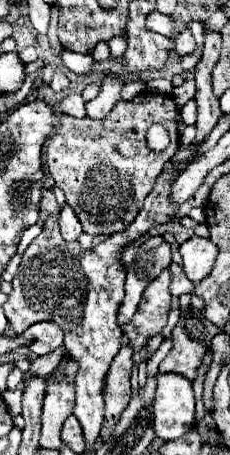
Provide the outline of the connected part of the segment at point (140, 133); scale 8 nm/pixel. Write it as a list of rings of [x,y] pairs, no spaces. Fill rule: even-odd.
[[[143,91],[133,101],[119,101],[105,121],[61,115],[61,125],[49,139],[47,167],[55,185],[63,189],[83,231],[93,237],[113,235],[133,223],[149,189],[153,189],[157,173],[161,173],[165,161],[177,153],[177,147],[179,129],[175,121],[175,101],[165,95]],[[155,123],[163,125],[171,135],[171,145],[159,155],[151,153],[145,145],[147,129]]]

